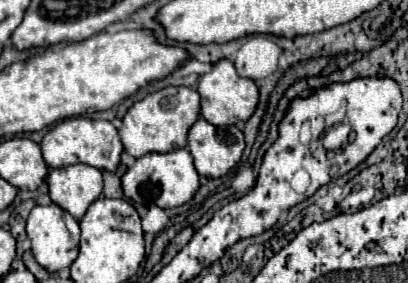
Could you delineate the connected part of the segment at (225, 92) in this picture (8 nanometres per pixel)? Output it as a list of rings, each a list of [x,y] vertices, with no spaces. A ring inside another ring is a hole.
[[[218,60],[208,74],[198,82],[198,92],[202,96],[202,116],[214,126],[230,126],[236,122],[246,122],[258,104],[258,88],[252,80],[238,76],[230,60]]]

